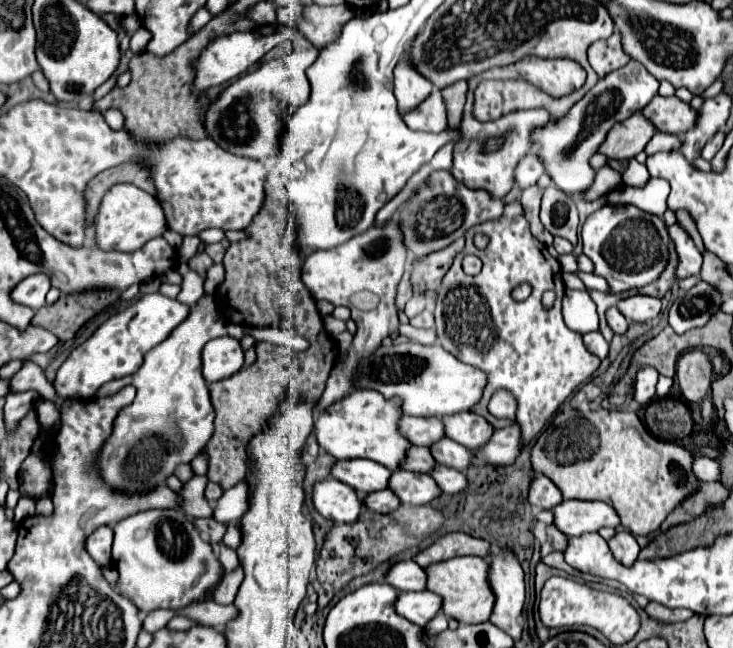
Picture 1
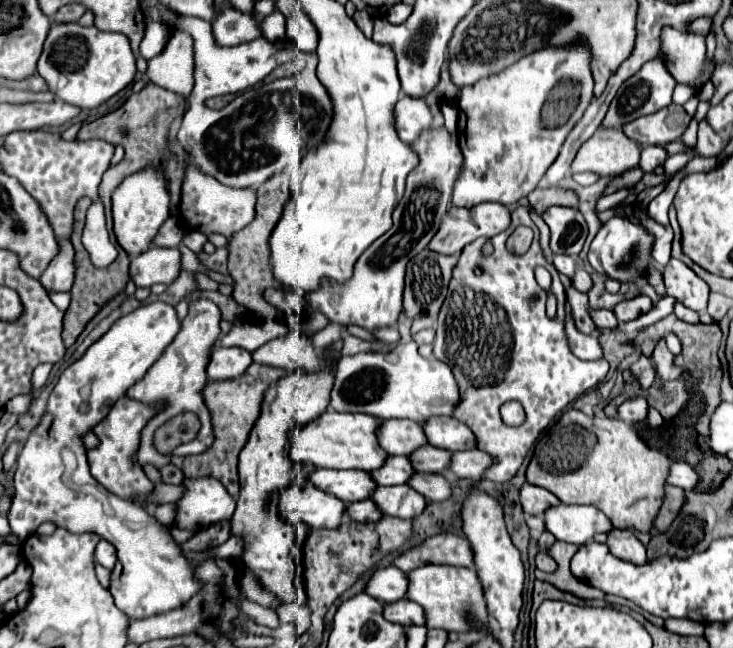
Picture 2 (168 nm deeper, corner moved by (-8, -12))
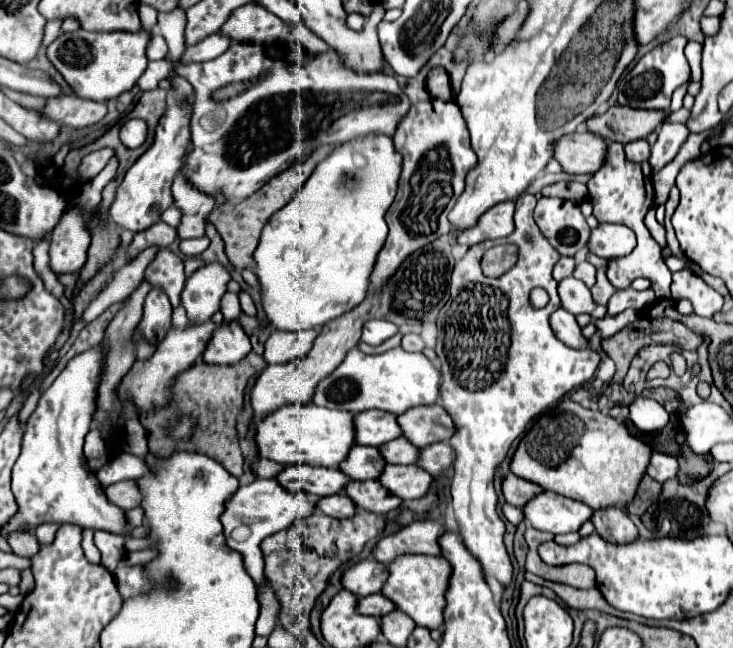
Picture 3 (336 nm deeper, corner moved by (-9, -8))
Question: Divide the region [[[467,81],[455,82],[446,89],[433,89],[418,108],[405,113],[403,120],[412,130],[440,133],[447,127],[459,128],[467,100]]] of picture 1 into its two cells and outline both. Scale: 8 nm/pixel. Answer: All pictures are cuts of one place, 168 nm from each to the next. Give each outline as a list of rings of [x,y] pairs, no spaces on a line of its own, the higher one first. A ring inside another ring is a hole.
[[[459,81],[448,86],[446,89],[442,89],[441,93],[446,101],[448,127],[460,127],[468,88],[467,81]]]
[[[433,89],[418,108],[405,113],[403,120],[412,130],[440,133],[448,127],[447,108],[441,90]]]

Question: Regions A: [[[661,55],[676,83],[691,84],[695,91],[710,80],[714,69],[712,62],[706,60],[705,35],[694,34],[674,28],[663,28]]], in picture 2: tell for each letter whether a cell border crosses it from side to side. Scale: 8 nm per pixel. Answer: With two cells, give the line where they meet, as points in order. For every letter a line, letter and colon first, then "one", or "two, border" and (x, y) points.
A: one

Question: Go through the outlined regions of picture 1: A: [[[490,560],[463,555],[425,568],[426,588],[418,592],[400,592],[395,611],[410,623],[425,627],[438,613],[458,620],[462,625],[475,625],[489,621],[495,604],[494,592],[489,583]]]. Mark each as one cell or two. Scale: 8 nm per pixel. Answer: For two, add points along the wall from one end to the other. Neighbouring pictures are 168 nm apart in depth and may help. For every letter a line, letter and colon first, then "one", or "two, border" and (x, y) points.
A: two, border (427, 590), (429, 589), (441, 598), (441, 611)

